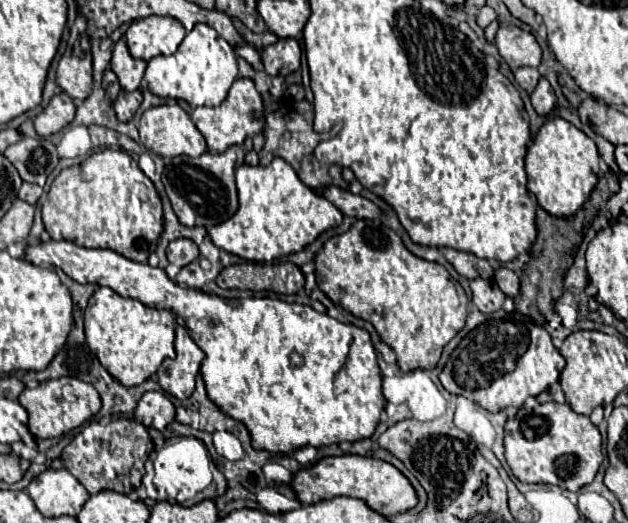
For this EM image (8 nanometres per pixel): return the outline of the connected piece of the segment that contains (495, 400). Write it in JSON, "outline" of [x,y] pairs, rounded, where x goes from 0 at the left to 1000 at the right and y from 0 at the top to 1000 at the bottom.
{"outline":[[[842,618],[839,629],[842,629],[842,663],[839,663],[836,679],[830,679],[823,686],[820,706],[814,713],[804,713],[791,728],[785,728],[779,740],[763,742],[750,751],[750,763],[756,763],[769,782],[782,786],[782,790],[801,786],[804,778],[830,778],[836,771],[836,763],[846,759],[846,755],[855,759],[874,736],[890,728],[890,717],[900,702],[900,686],[884,667],[884,660],[877,656],[877,641],[852,618]]]}

